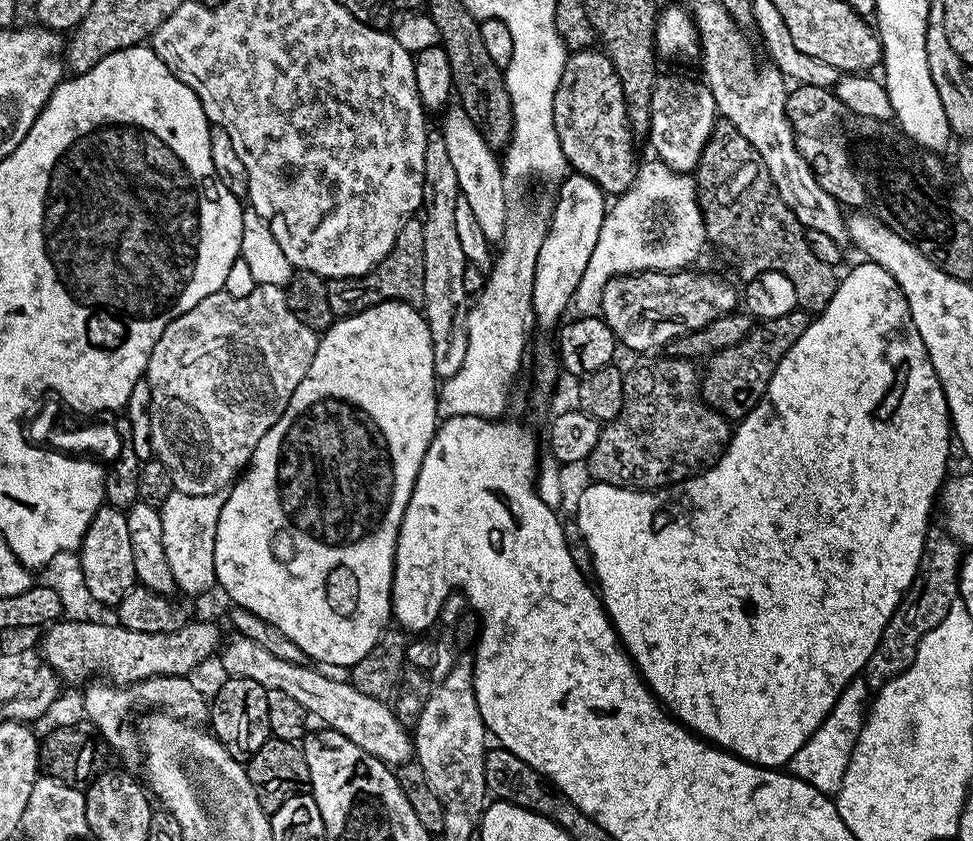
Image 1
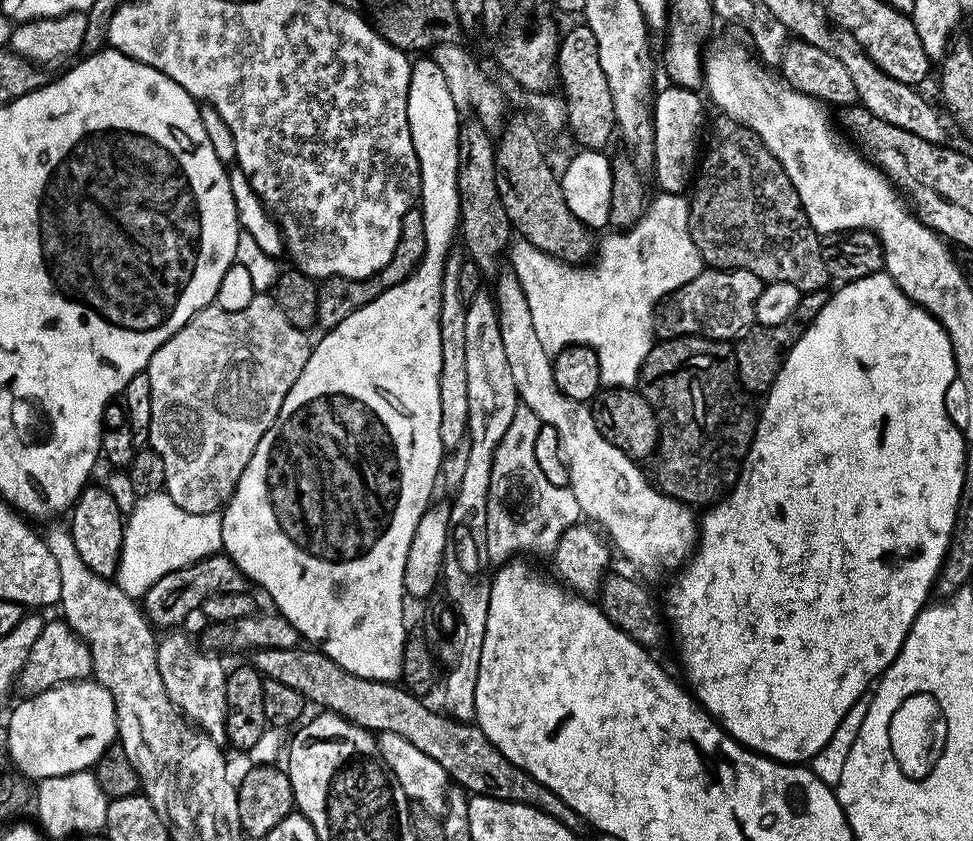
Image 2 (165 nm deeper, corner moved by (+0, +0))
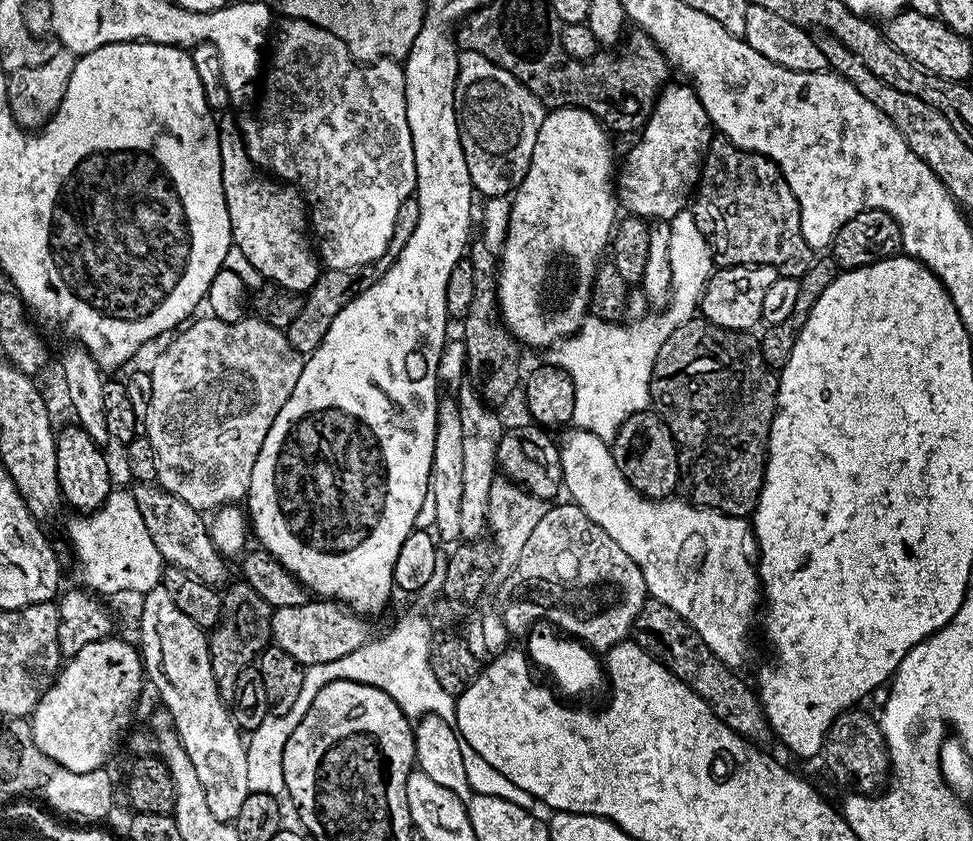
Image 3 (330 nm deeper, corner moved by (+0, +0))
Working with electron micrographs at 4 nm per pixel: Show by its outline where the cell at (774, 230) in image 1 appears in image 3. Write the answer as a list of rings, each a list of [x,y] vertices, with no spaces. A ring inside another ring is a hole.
[[[719,134],[713,135],[707,148],[690,211],[698,230],[710,246],[712,261],[717,267],[768,265],[779,276],[800,279],[816,259],[816,250],[810,247],[802,235],[801,211],[781,168],[772,159],[757,152],[743,151]]]

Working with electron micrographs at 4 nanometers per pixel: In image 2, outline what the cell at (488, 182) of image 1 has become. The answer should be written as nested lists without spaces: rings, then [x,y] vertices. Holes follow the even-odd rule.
[[[510,270],[501,271],[494,285],[498,327],[519,403],[529,407],[541,424],[549,424],[558,430],[560,448],[568,464],[568,483],[581,513],[589,516],[589,521],[597,520],[592,522],[601,529],[605,528],[607,539],[614,548],[616,543],[617,550],[634,567],[644,572],[656,572],[660,567],[679,569],[691,557],[698,543],[698,516],[692,513],[695,511],[680,500],[663,496],[655,483],[640,473],[641,465],[635,459],[612,446],[598,432],[591,407],[585,401],[566,398],[566,394],[558,390],[552,357],[542,347],[538,330],[534,330],[530,304],[526,302],[526,294],[516,275]]]

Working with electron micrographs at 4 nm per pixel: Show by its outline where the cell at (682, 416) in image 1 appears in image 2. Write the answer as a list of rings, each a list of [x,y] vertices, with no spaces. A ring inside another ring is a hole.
[[[705,336],[661,339],[642,362],[638,391],[656,412],[659,424],[659,447],[654,453],[656,465],[651,475],[663,496],[689,506],[711,506],[744,480],[744,468],[748,456],[752,456],[752,447],[760,430],[756,425],[757,409],[752,409],[753,397],[740,384],[740,377],[736,374],[736,350],[729,341],[707,340]]]

